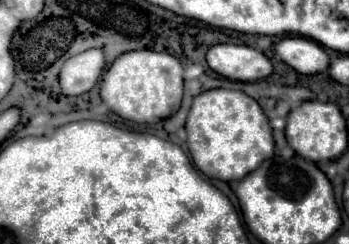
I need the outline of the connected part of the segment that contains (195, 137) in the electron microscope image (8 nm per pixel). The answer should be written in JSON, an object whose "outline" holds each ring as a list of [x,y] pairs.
{"outline":[[[216,88],[198,94],[186,118],[186,132],[188,132],[188,150],[192,154],[192,160],[200,168],[200,172],[204,172],[208,178],[216,178],[224,182],[240,180],[246,174],[250,174],[250,170],[256,170],[266,158],[274,156],[274,138],[266,114],[262,112],[262,108],[254,98],[238,90]]]}

